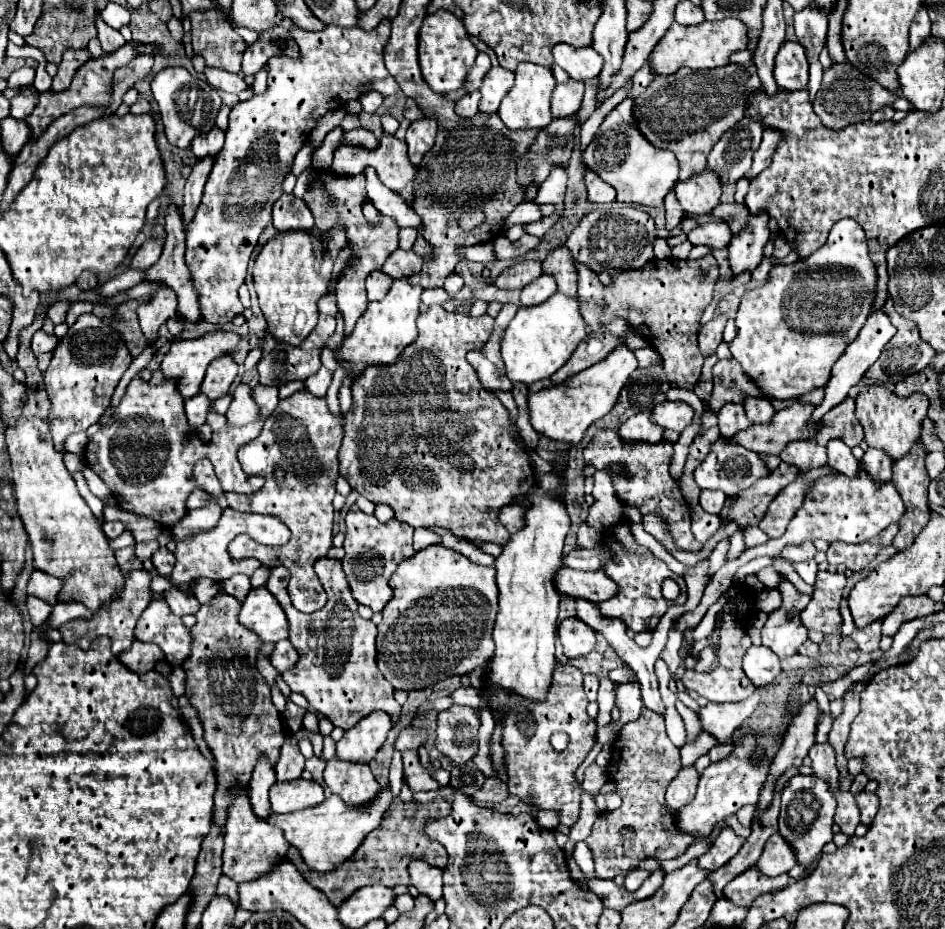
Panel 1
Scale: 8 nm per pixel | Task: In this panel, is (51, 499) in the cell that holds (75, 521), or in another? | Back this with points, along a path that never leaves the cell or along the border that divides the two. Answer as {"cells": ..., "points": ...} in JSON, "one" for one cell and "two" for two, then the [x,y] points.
{"cells":"one","points":[[59,515]]}

